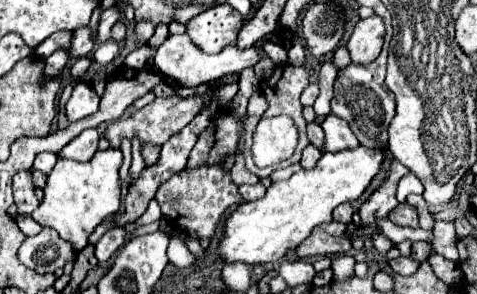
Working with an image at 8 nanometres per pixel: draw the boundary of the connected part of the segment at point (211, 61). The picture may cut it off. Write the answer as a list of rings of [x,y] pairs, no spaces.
[[[182,34],[182,36],[170,36],[156,52],[154,56],[154,66],[170,80],[174,80],[178,86],[184,86],[184,88],[196,88],[200,84],[206,84],[206,82],[214,82],[226,74],[238,74],[240,70],[248,68],[248,66],[254,66],[256,62],[260,60],[258,52],[252,48],[248,50],[238,50],[236,46],[226,46],[226,50],[218,52],[218,54],[202,54],[202,50],[198,50],[194,46],[194,42],[190,40],[188,34]]]

